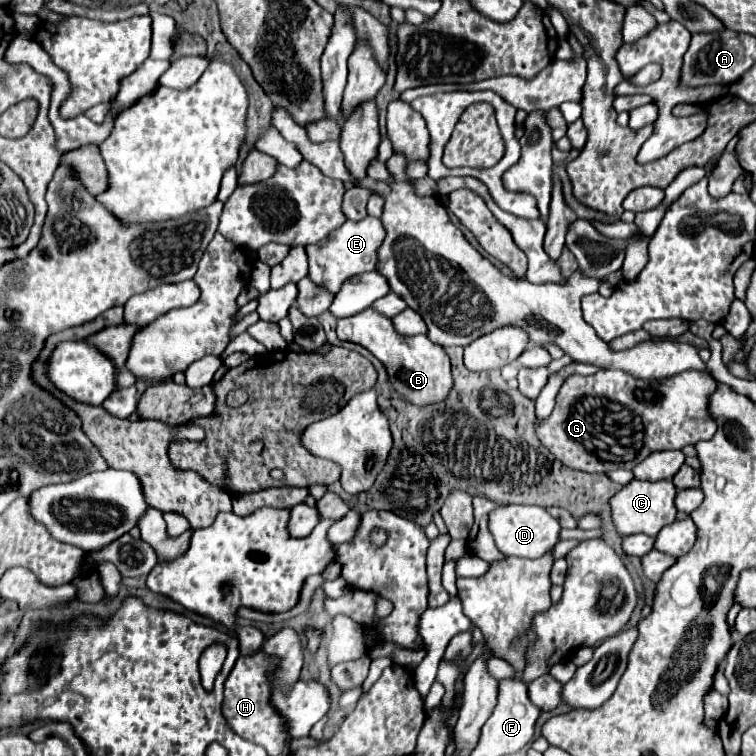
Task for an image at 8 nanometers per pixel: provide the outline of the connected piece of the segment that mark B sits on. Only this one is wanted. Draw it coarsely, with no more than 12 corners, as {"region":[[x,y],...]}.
{"region":[[373,309],[339,319],[415,407],[443,403],[451,361],[427,335],[403,337]]}

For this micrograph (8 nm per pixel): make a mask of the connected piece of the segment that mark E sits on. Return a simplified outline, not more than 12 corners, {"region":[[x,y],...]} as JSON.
{"region":[[345,221],[305,247],[307,277],[339,291],[353,275],[375,271],[383,225]]}

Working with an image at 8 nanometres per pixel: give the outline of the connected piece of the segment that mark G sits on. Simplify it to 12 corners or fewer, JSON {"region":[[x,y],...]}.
{"region":[[709,373],[571,375],[539,441],[571,469],[633,469],[717,431]]}

